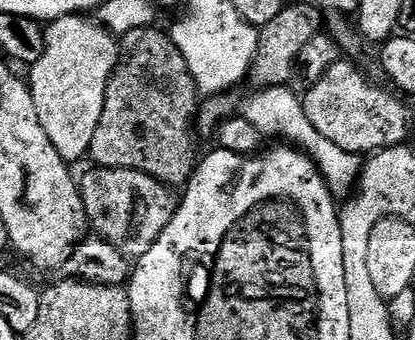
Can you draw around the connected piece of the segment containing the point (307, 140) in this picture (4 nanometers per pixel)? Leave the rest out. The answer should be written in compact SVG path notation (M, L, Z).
M264 88L248 103L245 116L249 123L253 123L253 127L257 127L257 131L263 133L264 138L288 137L291 140L288 142L294 143L306 153L315 162L321 176L327 181L328 187L336 198L346 198L358 186L364 167L360 154L345 151L337 147L337 143L325 139L325 135L321 135L321 131L317 131L317 127L309 123L309 115L305 115L300 94L294 88Z

